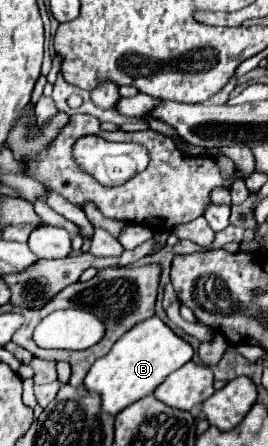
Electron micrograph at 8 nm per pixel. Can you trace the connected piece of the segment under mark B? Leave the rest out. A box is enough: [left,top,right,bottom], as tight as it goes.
[84,316,194,414]

